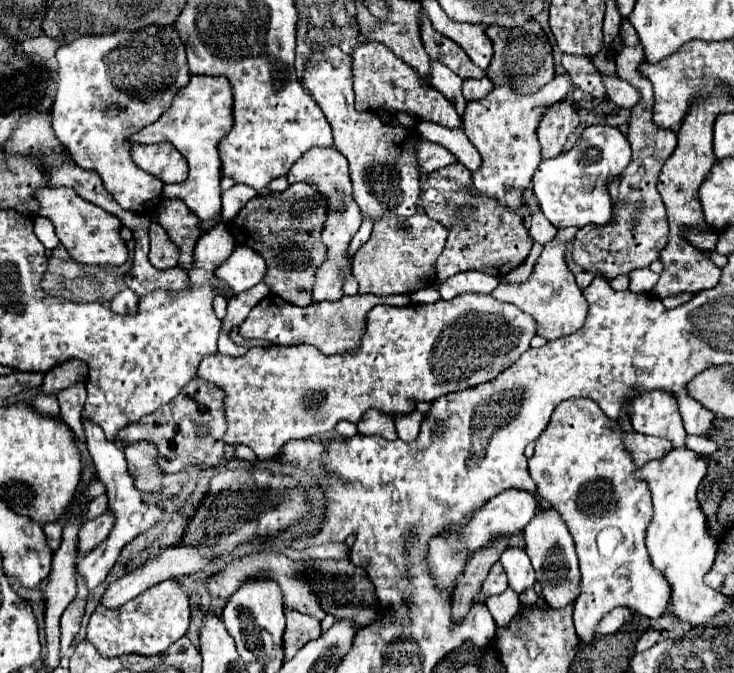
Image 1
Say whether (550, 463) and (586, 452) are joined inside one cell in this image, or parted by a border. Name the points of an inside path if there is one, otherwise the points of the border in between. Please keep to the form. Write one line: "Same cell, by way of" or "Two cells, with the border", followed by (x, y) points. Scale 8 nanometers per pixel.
Same cell, by way of (552, 468), (562, 460)

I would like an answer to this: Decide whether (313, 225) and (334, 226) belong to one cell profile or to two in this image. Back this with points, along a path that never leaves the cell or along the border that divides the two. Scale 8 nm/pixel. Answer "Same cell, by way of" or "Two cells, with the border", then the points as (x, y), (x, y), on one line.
Two cells, with the border (328, 199), (327, 219), (325, 220), (325, 227), (323, 228), (322, 233), (323, 242), (327, 247), (327, 254)

